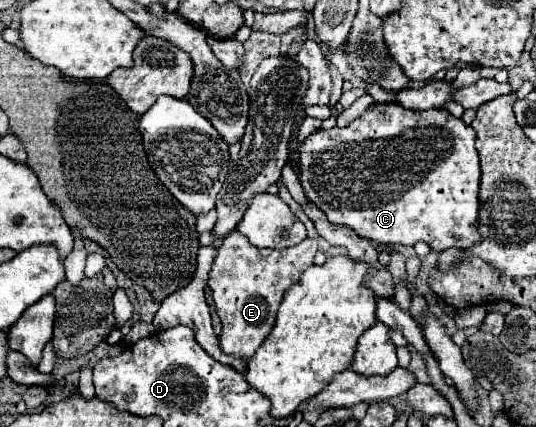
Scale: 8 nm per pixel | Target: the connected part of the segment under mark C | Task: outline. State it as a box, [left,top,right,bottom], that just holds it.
[299,103,481,251]

